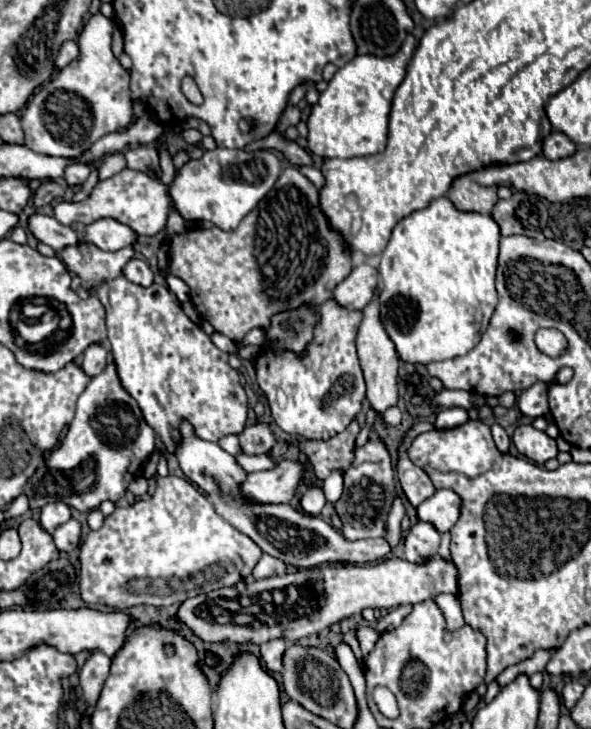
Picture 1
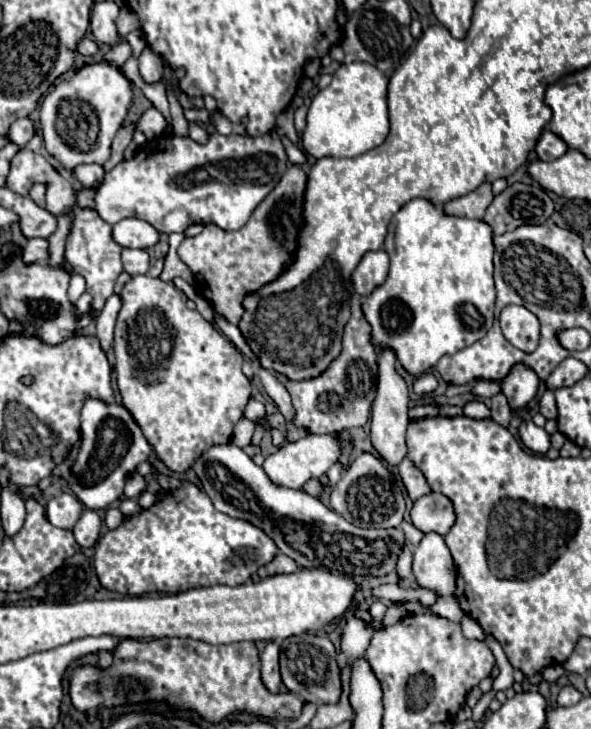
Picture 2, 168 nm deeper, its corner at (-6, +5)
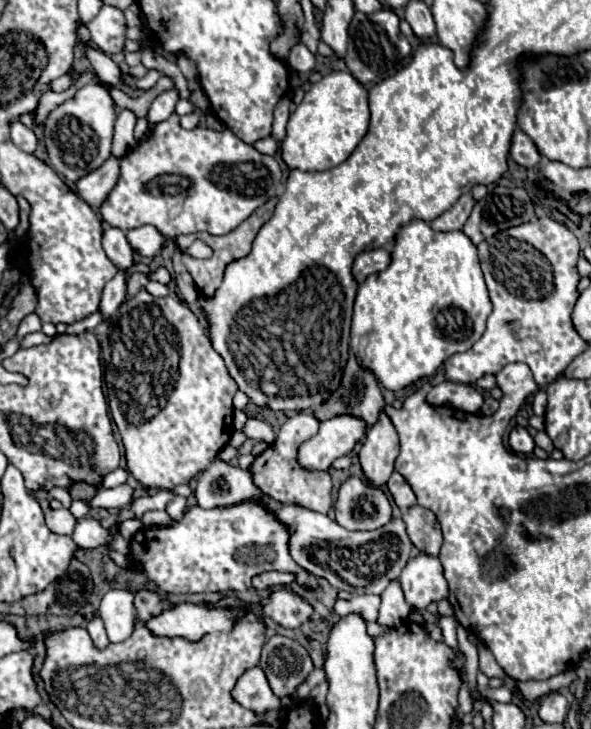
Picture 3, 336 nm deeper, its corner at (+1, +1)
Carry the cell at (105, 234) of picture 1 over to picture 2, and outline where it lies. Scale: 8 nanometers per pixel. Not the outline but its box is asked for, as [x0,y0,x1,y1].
[112,218,158,248]

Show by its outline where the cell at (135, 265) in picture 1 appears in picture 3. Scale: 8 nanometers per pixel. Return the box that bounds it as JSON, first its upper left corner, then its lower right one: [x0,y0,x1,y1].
[103,226,133,268]

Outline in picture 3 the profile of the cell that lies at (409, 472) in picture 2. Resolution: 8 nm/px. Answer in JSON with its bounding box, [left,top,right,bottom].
[387,472,415,512]

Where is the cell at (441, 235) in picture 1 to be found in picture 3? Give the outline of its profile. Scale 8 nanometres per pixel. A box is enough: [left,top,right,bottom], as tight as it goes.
[351,220,491,392]

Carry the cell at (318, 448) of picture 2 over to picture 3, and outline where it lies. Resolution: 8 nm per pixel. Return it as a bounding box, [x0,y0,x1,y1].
[299,414,367,470]

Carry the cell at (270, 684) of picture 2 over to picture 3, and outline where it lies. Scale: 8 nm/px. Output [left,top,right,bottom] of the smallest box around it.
[233,666,281,710]

